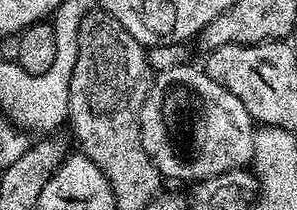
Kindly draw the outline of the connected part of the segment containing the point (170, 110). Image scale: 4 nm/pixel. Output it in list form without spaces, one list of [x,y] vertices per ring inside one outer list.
[[[174,65],[159,72],[142,108],[140,127],[144,151],[167,174],[190,169],[194,179],[203,181],[224,171],[247,168],[254,159],[254,118],[232,91],[220,87],[201,68]]]

